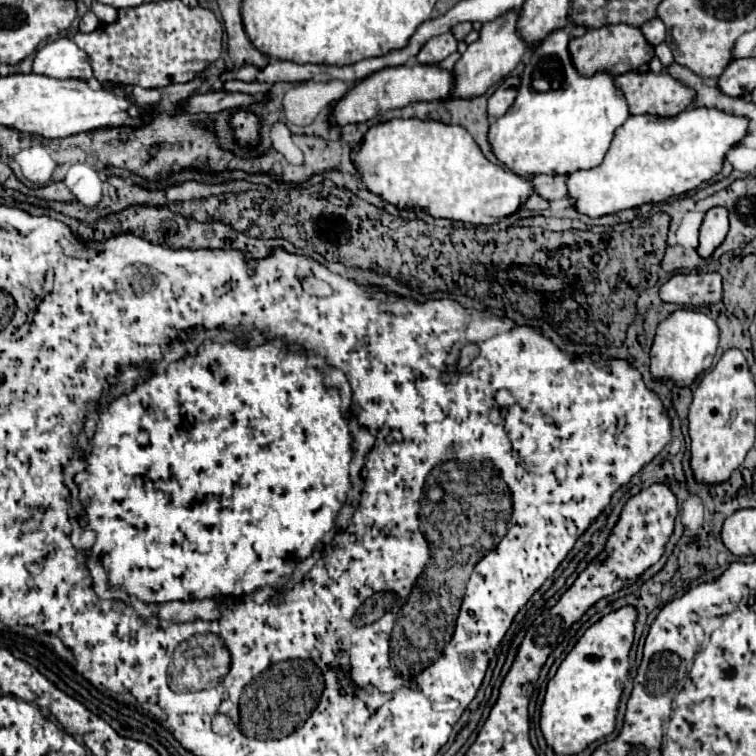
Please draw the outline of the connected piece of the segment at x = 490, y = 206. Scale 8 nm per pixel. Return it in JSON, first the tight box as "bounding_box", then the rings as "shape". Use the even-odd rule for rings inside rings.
{"bounding_box":[353,119,535,225],"shape":[[[391,119],[377,123],[365,133],[363,145],[353,153],[353,159],[367,189],[381,195],[385,201],[399,207],[421,207],[431,217],[445,217],[473,225],[491,225],[491,217],[501,219],[515,213],[533,193],[535,175],[519,175],[503,165],[491,163],[485,159],[481,147],[473,143],[473,135],[469,135],[469,131],[449,123],[423,119]]]}

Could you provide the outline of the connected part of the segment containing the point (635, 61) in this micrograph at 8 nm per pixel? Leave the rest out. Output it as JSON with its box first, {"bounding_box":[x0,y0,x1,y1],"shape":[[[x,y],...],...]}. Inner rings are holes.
{"bounding_box":[569,23,655,77],"shape":[[[625,23],[605,25],[599,29],[587,29],[583,37],[571,39],[569,51],[571,51],[575,69],[585,77],[595,75],[597,71],[609,71],[611,75],[621,75],[625,71],[639,69],[641,65],[649,63],[651,57],[655,55],[655,47],[645,39],[641,29],[633,25],[625,25]]]}

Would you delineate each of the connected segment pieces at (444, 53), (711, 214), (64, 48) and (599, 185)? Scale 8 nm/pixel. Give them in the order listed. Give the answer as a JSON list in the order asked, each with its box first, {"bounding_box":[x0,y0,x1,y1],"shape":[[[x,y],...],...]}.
[{"bounding_box":[417,31,457,65],"shape":[[[447,31],[443,35],[437,35],[437,37],[429,39],[425,43],[425,47],[421,47],[421,51],[417,55],[417,61],[425,63],[425,65],[437,65],[455,51],[457,51],[457,39],[453,37],[451,31]]]},{"bounding_box":[699,207,729,257],"shape":[[[713,207],[705,213],[699,237],[699,255],[709,257],[725,239],[729,231],[729,219],[725,207]]]},{"bounding_box":[33,37,93,79],"shape":[[[59,37],[41,47],[33,61],[33,73],[55,79],[85,79],[93,77],[89,55],[77,47],[69,37]]]},{"bounding_box":[569,107,749,217],"shape":[[[691,107],[675,117],[659,115],[631,115],[615,133],[615,139],[601,165],[575,171],[569,175],[569,197],[575,199],[577,211],[589,217],[601,217],[617,213],[623,209],[633,209],[643,203],[659,203],[669,197],[683,195],[691,189],[697,189],[703,181],[709,181],[723,169],[727,153],[749,135],[749,119],[741,115],[731,115],[711,107]]]}]

